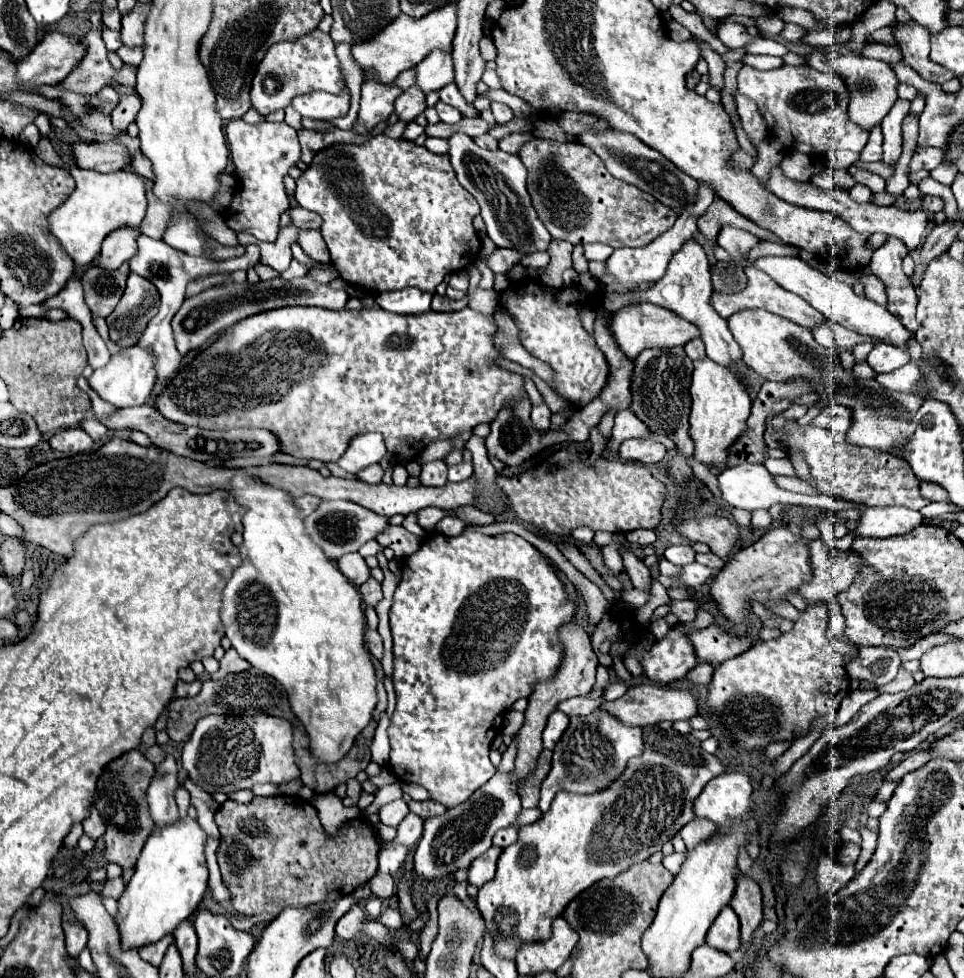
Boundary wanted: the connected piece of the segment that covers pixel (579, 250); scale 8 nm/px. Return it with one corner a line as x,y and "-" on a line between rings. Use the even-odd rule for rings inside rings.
577,245
573,249
573,269
577,273
585,273
587,271
587,259
583,257
583,247
581,245

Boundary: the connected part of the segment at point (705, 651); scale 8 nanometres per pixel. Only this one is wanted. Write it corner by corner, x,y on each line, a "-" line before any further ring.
711,625
707,629
699,629
691,633
691,643
701,661
723,663
743,651
749,649
749,641
743,637
733,637
719,627

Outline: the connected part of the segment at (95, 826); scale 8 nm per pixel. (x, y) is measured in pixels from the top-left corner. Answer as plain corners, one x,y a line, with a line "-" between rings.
93,807
89,809
89,817
83,821
83,829
85,829
85,833
87,833
89,837
93,837
93,839
99,839
99,837
105,833
105,825
103,825
99,813
97,813

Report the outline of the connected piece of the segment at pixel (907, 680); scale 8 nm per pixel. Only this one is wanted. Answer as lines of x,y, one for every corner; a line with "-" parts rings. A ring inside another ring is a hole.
899,669
897,677
895,677
889,685
883,685
883,687
877,689
877,691
879,691
879,693
899,693
899,691
907,691
907,689
911,689
913,685
915,685
915,681
913,681
911,673
907,673
905,669

